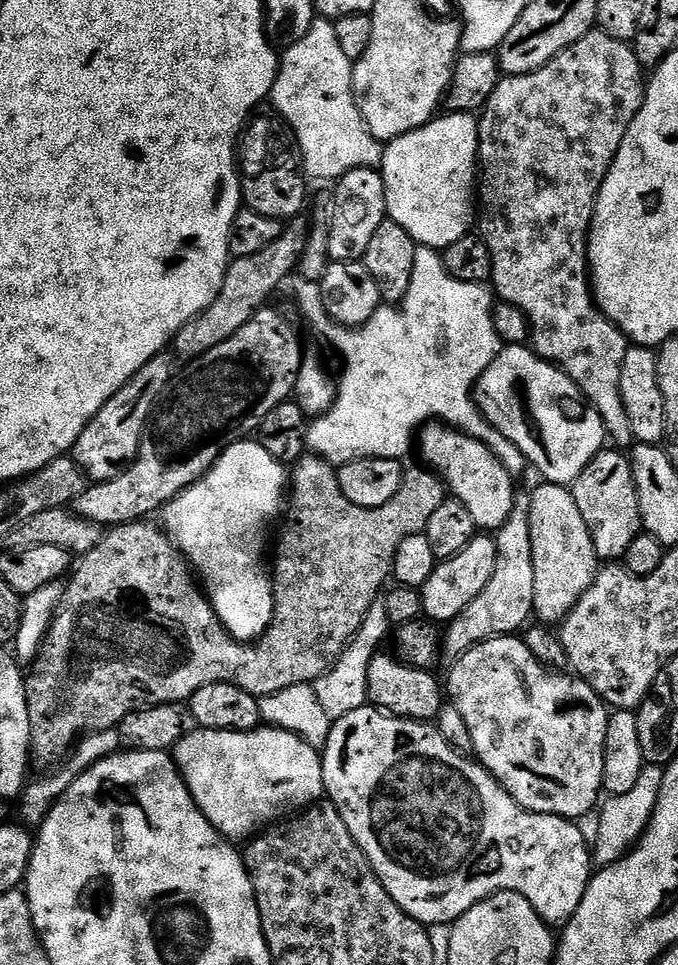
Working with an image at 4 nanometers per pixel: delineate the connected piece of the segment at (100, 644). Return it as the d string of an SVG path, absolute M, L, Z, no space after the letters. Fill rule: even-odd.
M311 454L300 457L290 472L290 499L286 504L288 525L280 532L280 541L276 544L276 568L274 564L270 572L272 593L274 594L272 624L255 642L241 642L234 639L226 631L224 625L216 617L216 611L212 608L212 604L204 595L188 561L181 555L180 549L173 544L171 537L168 536L163 527L157 526L155 528L154 525L148 524L152 522L133 522L118 524L111 530L105 531L102 542L98 542L98 546L94 546L94 550L90 550L85 556L79 557L70 579L67 581L67 583L69 582L68 589L65 587L61 591L60 602L56 605L56 614L52 617L52 624L48 628L48 634L44 637L43 644L40 645L40 653L36 655L35 660L31 661L32 673L30 671L27 673L24 682L26 706L30 712L30 730L32 731L31 759L35 763L37 760L40 764L59 765L69 759L70 749L85 734L112 732L120 725L122 718L126 718L126 714L135 712L137 708L153 708L159 704L185 703L195 692L202 690L202 686L210 686L214 682L233 684L259 698L274 694L278 690L286 690L286 686L312 684L319 679L343 654L344 649L347 648L359 627L362 626L371 603L380 598L385 591L386 585L389 583L387 580L390 580L392 576L392 563L394 562L394 554L398 554L398 546L407 536L421 535L424 527L434 515L434 510L438 510L438 506L442 506L442 502L446 498L443 480L427 467L419 467L409 467L405 471L402 486L398 490L398 494L394 494L394 498L390 498L390 502L377 508L359 508L354 506L354 502L350 502L350 498L346 498L346 494L342 494L342 486L336 477L337 469L333 465Z

